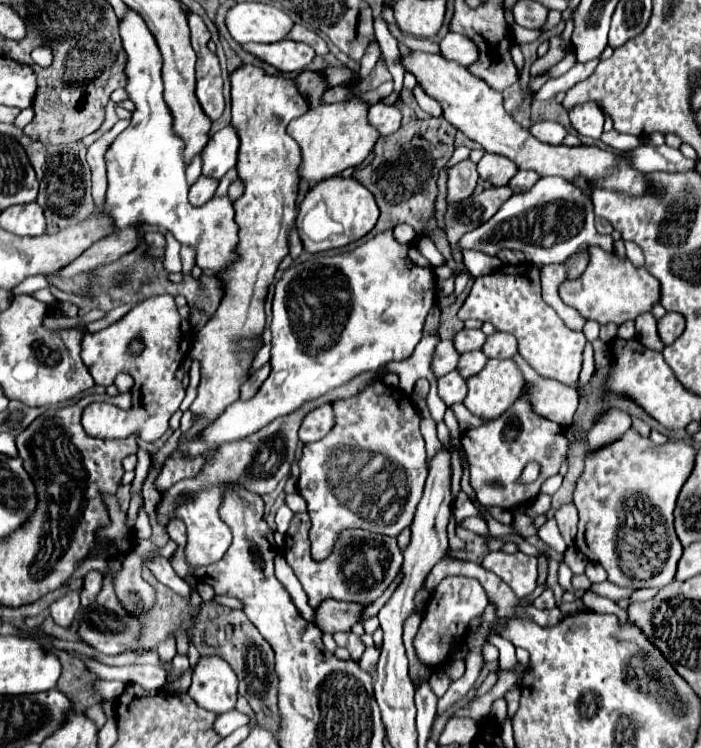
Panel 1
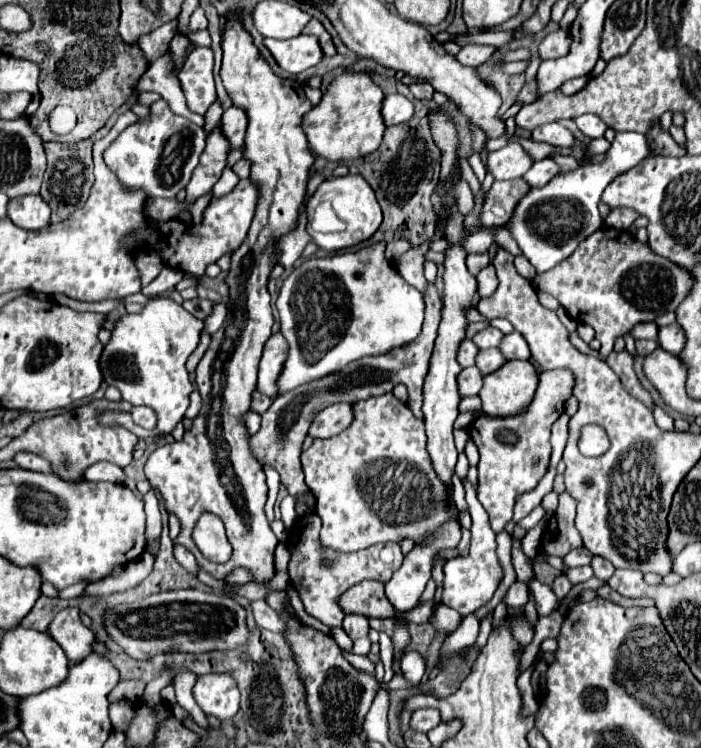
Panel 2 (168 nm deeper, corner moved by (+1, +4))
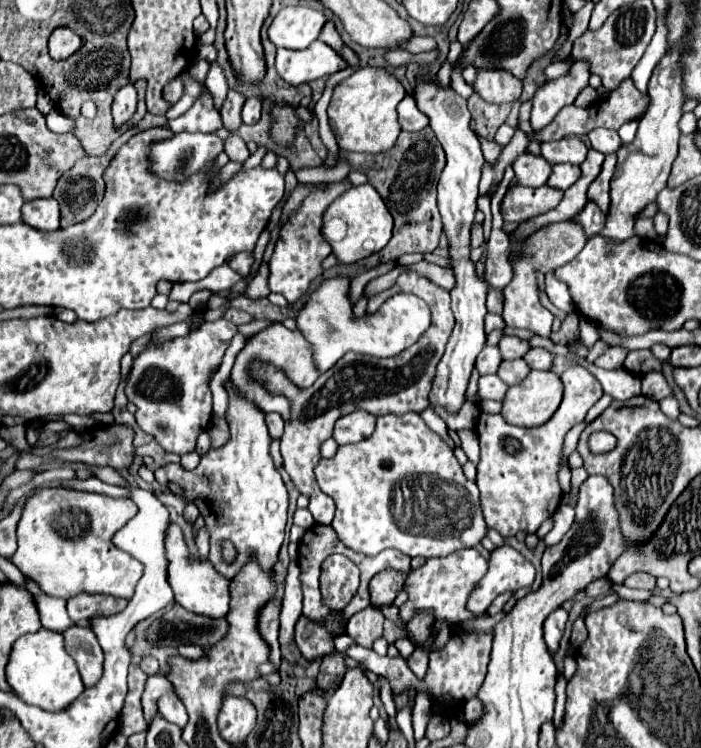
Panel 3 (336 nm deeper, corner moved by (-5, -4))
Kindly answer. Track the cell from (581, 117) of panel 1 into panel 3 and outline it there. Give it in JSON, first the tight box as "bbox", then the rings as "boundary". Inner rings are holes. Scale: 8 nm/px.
{"bbox":[588,129,620,155],"boundary":[[[592,129],[588,133],[588,139],[592,143],[592,147],[604,155],[608,153],[616,153],[620,149],[620,137],[616,131],[610,131],[610,129]]]}

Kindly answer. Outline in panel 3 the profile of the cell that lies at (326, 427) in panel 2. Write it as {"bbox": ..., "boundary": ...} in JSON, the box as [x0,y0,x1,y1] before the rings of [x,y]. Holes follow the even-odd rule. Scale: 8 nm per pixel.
{"bbox":[332,411,374,445],"boundary":[[[354,411],[348,413],[344,417],[340,417],[334,423],[334,433],[332,439],[338,445],[348,445],[348,443],[358,443],[362,439],[366,439],[368,435],[372,435],[374,431],[374,415],[368,415],[366,411]]]}

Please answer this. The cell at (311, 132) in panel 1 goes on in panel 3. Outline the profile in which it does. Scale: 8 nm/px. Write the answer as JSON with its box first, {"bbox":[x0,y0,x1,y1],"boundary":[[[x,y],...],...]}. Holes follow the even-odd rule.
{"bbox":[328,67,406,153],"boundary":[[[364,67],[338,83],[328,105],[328,119],[338,147],[348,153],[386,153],[400,135],[396,105],[404,99],[404,95],[406,91],[400,81],[384,69]]]}

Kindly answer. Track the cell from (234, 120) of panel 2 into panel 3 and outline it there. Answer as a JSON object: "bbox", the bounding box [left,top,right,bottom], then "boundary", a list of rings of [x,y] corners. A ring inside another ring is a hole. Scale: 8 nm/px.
{"bbox":[242,99,262,125],"boundary":[[[248,99],[242,107],[242,121],[246,125],[254,125],[260,121],[260,111],[262,111],[262,99]]]}

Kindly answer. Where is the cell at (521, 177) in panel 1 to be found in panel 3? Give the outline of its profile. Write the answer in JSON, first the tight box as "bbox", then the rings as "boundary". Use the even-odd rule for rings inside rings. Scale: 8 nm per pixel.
{"bbox":[546,163,580,191],"boundary":[[[568,163],[554,165],[546,185],[554,187],[554,189],[560,189],[560,191],[566,191],[578,177],[580,177],[580,167],[578,165],[568,165]]]}

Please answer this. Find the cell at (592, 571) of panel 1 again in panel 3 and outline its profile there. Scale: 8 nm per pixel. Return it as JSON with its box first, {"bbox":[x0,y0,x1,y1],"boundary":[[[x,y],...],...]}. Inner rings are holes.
{"bbox":[624,573,656,589],"boundary":[[[634,573],[634,575],[628,575],[624,579],[624,585],[626,587],[636,587],[636,589],[652,589],[656,585],[656,579],[648,573]]]}

